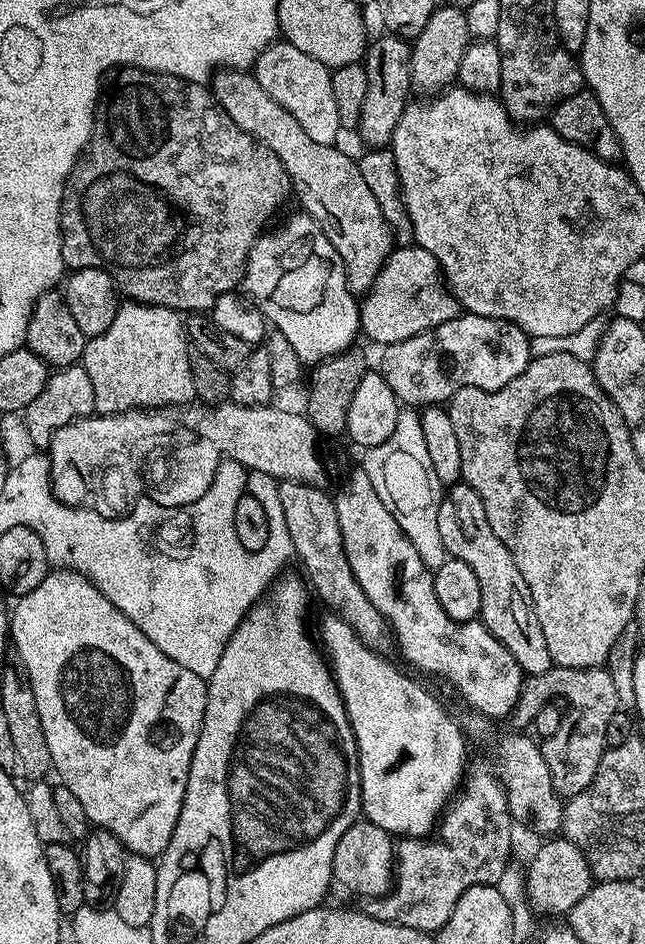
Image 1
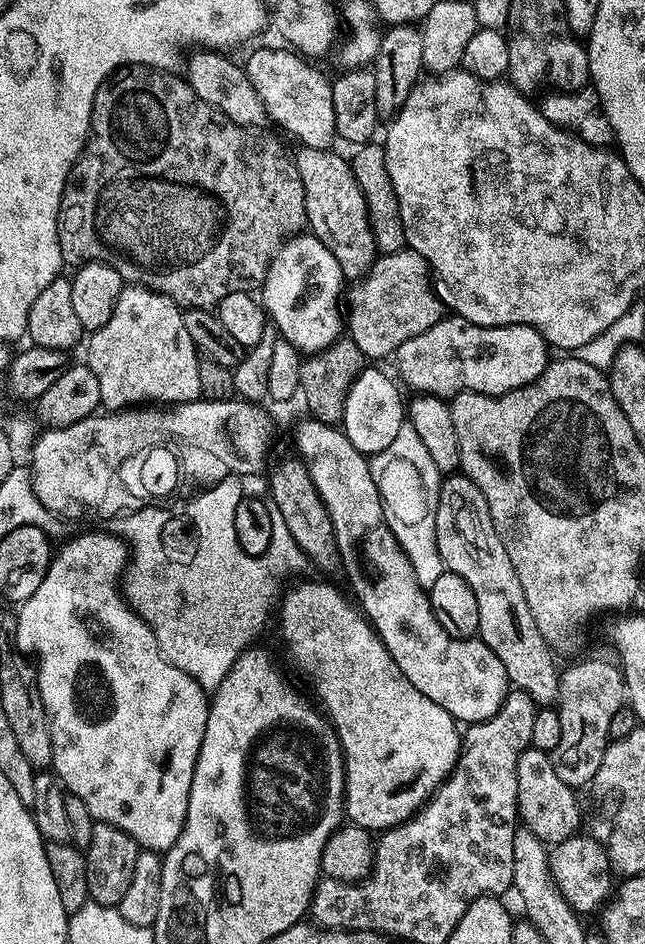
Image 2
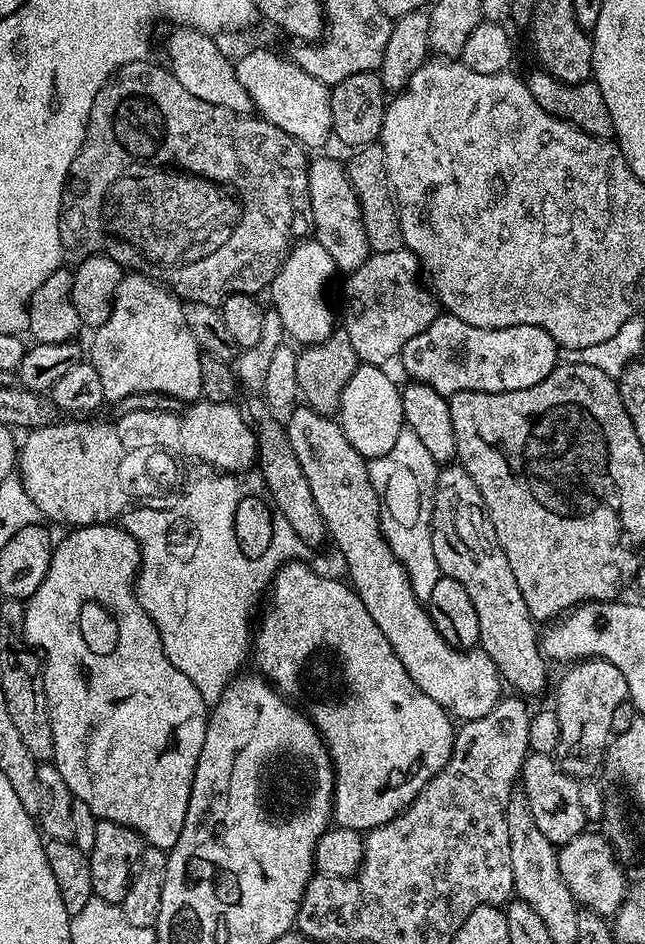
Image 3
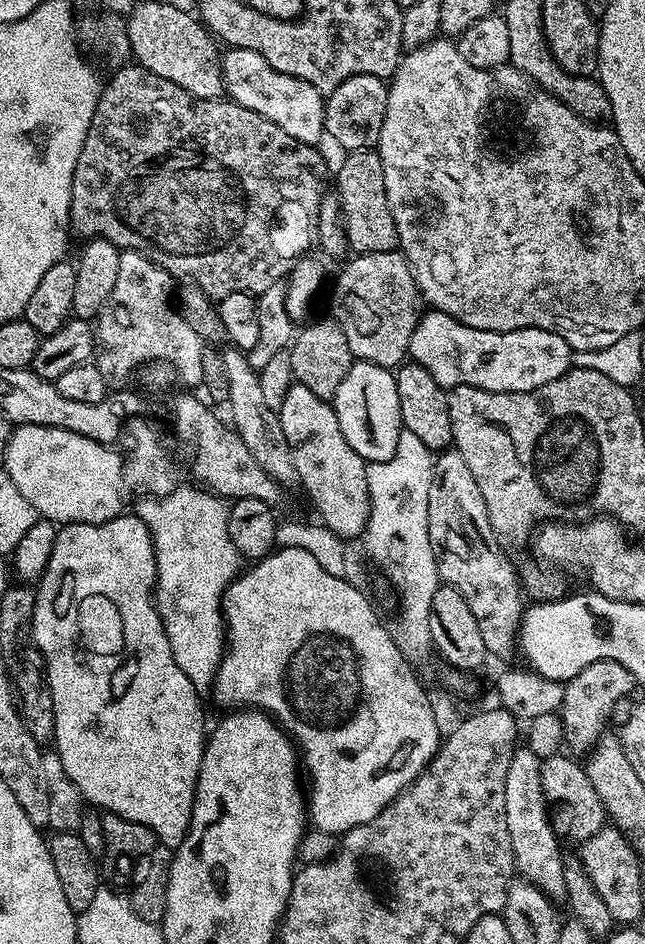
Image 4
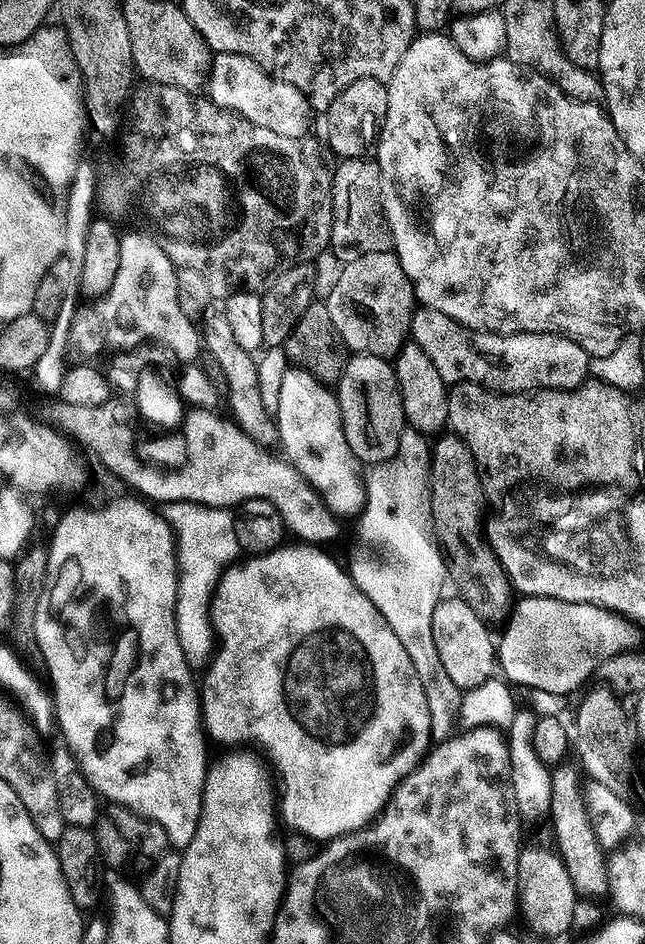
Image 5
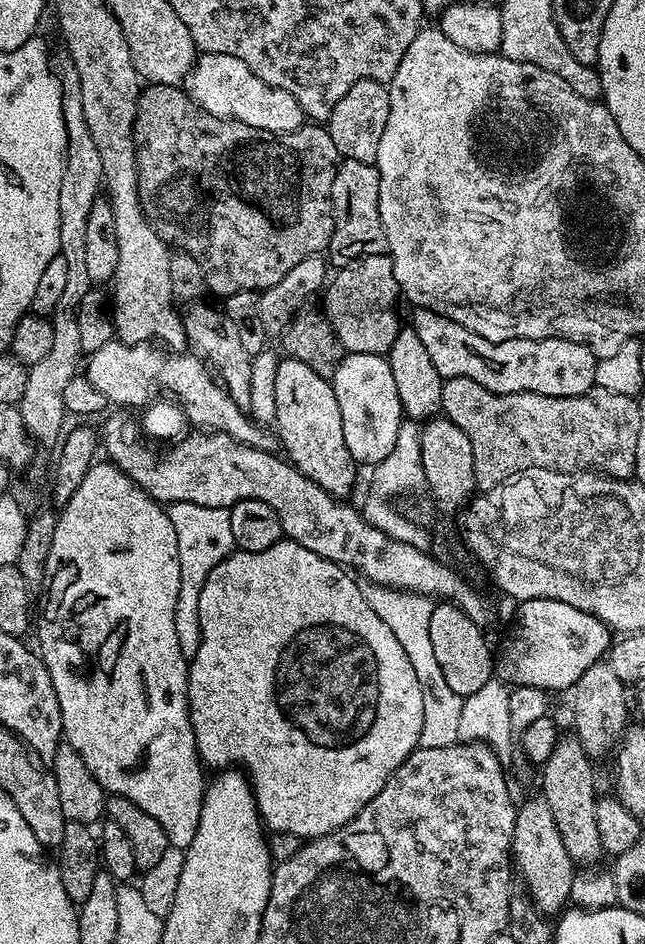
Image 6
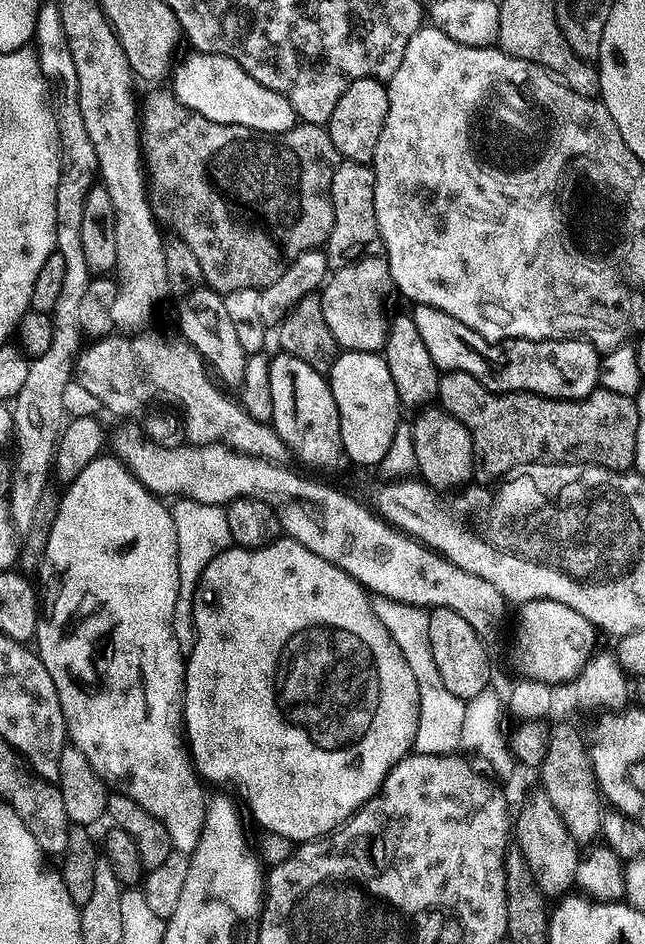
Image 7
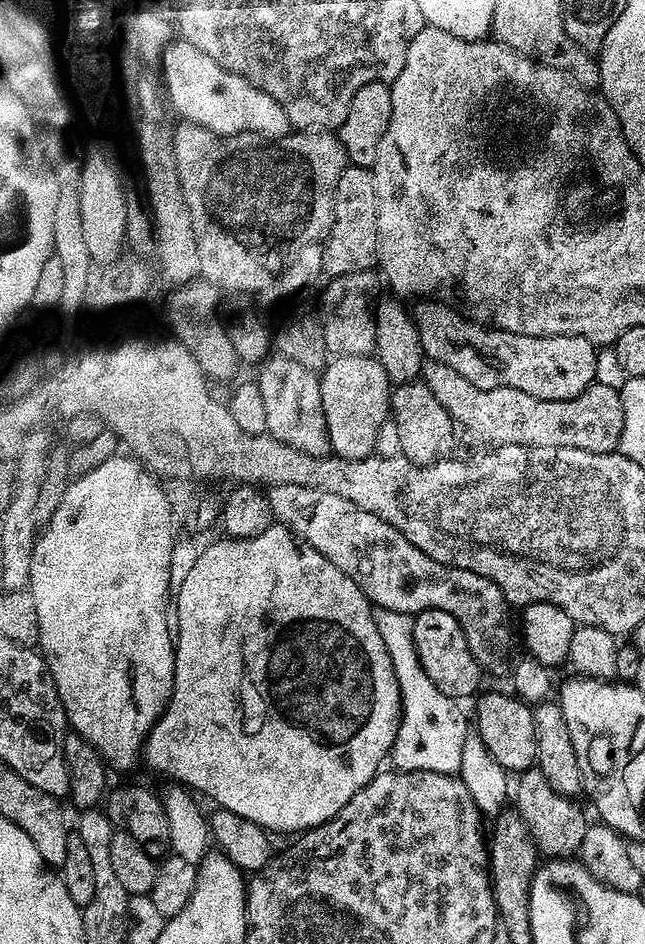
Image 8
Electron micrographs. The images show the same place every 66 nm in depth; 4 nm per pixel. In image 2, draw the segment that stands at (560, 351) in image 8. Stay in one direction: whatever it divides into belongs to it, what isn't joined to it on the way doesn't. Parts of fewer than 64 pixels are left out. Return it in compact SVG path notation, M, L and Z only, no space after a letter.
M455 314L445 315L444 319L430 326L430 330L422 330L422 334L414 334L410 342L402 342L394 353L395 375L405 389L413 388L411 391L416 394L445 398L457 396L460 392L501 396L534 382L549 359L549 345L544 343L538 330L530 326L511 324L487 328L471 324Z

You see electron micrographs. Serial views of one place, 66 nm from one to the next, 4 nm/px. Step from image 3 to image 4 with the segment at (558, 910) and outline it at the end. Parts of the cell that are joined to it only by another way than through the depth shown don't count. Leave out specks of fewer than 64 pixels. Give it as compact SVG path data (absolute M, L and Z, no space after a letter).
M526 746L517 747L510 758L510 770L506 770L506 830L510 830L510 850L514 854L516 872L523 879L538 886L553 902L565 899L564 889L564 859L560 854L561 841L552 830L552 821L546 809L546 801L540 785L541 757L535 756Z

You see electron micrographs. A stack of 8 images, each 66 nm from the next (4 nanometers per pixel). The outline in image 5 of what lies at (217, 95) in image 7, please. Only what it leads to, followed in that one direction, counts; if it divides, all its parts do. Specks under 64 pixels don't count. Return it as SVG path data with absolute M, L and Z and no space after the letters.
M218 52L213 55L206 92L218 106L245 116L258 126L266 126L266 130L274 130L274 134L286 134L286 138L309 135L310 105L307 98L294 86L276 80L269 72L262 71L258 62L242 54Z

